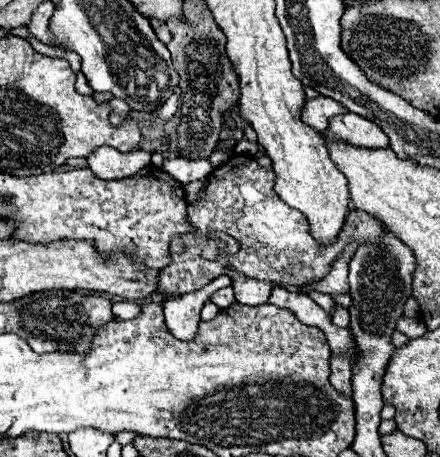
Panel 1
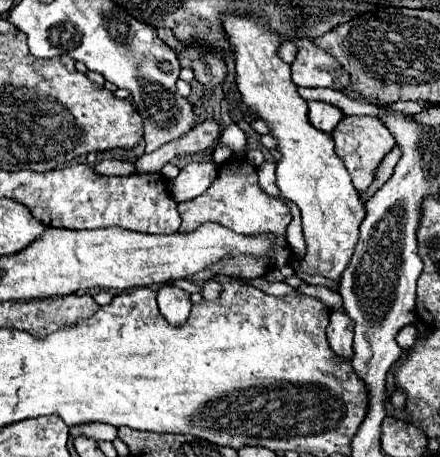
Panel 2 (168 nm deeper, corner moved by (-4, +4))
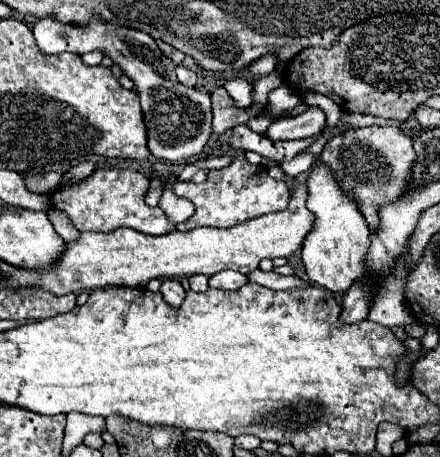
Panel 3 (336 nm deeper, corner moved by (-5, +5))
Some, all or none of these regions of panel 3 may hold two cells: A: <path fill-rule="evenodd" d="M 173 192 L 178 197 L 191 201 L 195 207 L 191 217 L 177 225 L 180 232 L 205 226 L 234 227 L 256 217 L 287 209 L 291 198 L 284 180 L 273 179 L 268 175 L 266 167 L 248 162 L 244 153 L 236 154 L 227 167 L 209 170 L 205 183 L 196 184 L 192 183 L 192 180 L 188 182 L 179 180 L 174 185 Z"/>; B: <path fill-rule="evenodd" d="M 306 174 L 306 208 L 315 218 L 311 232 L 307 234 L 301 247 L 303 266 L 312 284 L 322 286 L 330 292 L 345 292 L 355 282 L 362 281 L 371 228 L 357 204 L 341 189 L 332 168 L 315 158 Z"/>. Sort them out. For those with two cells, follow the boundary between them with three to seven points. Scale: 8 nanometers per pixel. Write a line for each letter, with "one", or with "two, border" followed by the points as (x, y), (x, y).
A: one
B: one

